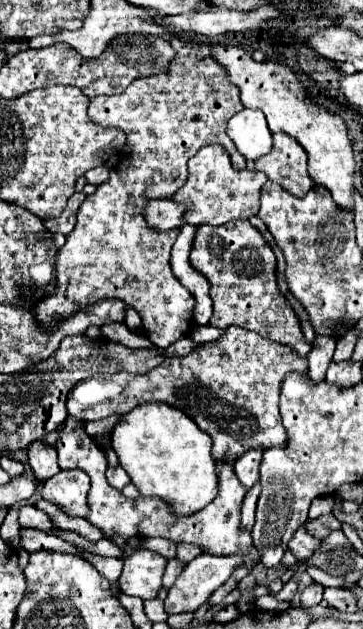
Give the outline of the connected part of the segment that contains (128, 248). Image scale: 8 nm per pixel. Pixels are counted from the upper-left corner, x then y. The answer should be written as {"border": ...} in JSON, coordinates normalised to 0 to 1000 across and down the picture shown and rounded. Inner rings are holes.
{"border":[[[515,72],[488,84],[482,97],[460,113],[444,113],[427,122],[377,126],[328,151],[306,154],[284,151],[251,157],[245,186],[284,202],[339,205],[350,215],[350,227],[339,234],[333,256],[322,259],[322,266],[306,269],[306,285],[273,294],[267,304],[245,310],[234,323],[218,329],[207,364],[185,374],[185,386],[157,402],[152,415],[157,459],[146,469],[129,469],[129,475],[113,475],[91,491],[96,514],[107,523],[146,526],[163,520],[174,507],[207,501],[234,488],[251,488],[289,475],[333,475],[372,494],[383,494],[410,542],[438,555],[460,555],[471,545],[521,529],[526,523],[521,501],[537,488],[537,472],[493,450],[466,421],[466,402],[493,374],[493,364],[482,367],[421,364],[399,351],[394,335],[416,316],[471,316],[510,294],[515,256],[543,243],[548,234],[570,227],[614,231],[631,240],[647,269],[675,266],[669,246],[647,237],[642,224],[620,211],[625,192],[664,173],[669,167],[658,157],[658,141],[625,129],[625,116],[614,113],[614,107],[603,107],[587,94],[548,97],[537,91],[537,81],[526,81],[526,75]]]}

